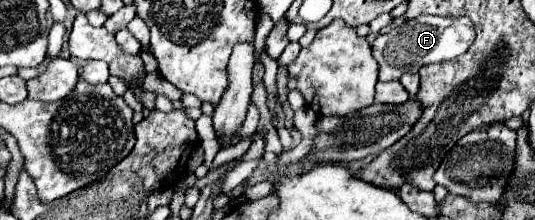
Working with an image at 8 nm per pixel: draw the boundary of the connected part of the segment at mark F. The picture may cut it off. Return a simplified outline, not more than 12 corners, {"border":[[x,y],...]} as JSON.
{"border":[[419,16],[379,34],[379,80],[453,60],[475,40],[469,18]]}

